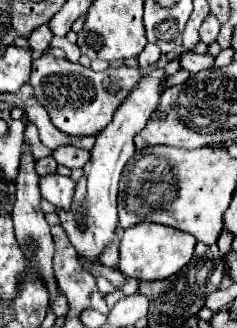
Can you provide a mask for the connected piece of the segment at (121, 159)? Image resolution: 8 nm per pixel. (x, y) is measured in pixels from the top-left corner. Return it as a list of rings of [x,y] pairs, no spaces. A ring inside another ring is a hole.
[[[165,69],[147,71],[137,81],[137,85],[127,95],[127,99],[117,107],[111,123],[103,131],[99,131],[97,141],[91,149],[91,159],[83,167],[83,177],[77,181],[71,207],[67,211],[57,209],[61,227],[65,229],[71,245],[77,251],[77,255],[81,259],[93,263],[93,265],[101,263],[99,261],[101,253],[115,239],[115,231],[119,227],[119,223],[117,223],[117,185],[119,185],[119,177],[121,177],[123,167],[127,165],[127,161],[135,153],[135,143],[133,143],[135,135],[139,131],[143,131],[151,113],[159,105],[159,99],[165,91],[165,81],[167,81]]]

